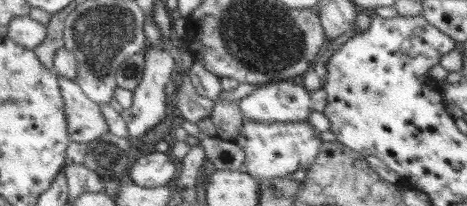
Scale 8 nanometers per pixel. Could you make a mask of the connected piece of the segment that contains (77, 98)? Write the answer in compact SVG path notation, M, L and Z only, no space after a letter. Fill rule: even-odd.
M57 76L57 85L65 102L65 117L70 141L87 144L108 132L100 107L85 95L71 79Z

